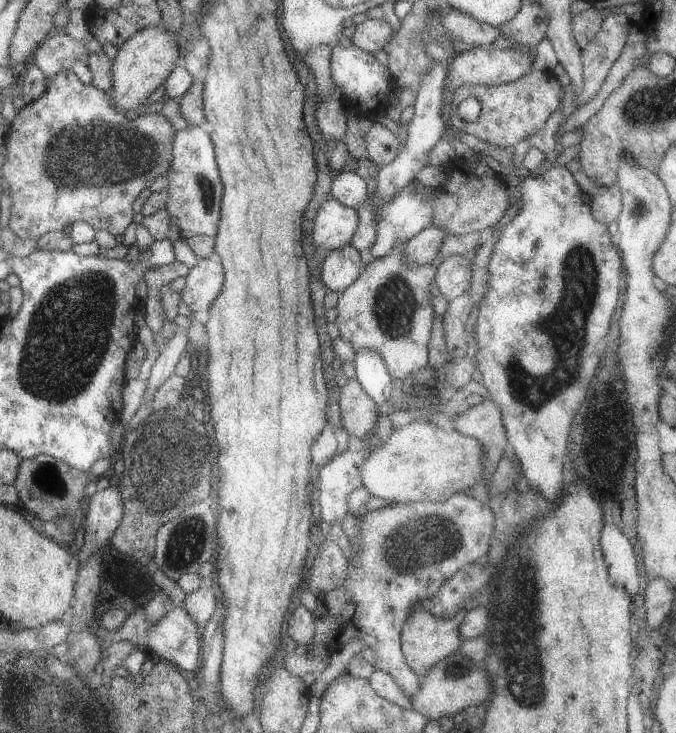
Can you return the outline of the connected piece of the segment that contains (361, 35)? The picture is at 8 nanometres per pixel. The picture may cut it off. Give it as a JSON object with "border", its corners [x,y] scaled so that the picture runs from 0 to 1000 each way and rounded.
{"border":[[[549,25],[549,27],[537,27],[534,33],[525,35],[519,60],[525,65],[534,65],[549,74],[549,71],[567,68],[567,63],[578,55],[578,49],[581,49],[581,38],[572,27]]]}

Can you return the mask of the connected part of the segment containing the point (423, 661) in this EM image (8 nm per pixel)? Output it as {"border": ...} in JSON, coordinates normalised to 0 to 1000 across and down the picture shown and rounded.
{"border":[[[614,829],[611,835],[605,835],[605,840],[596,846],[596,854],[593,854],[593,892],[599,906],[614,917],[617,925],[623,925],[643,903],[655,900],[670,889],[679,889],[676,884],[682,881],[685,873],[676,862],[676,854],[682,851],[688,838],[691,832],[682,832],[682,829],[670,840],[641,840],[626,829]]]}

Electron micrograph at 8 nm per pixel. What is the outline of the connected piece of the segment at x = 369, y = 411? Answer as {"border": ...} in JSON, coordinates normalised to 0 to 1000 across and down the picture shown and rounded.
{"border":[[[522,516],[501,535],[504,581],[519,598],[543,600],[552,581],[558,578],[558,551],[537,535],[534,524]]]}

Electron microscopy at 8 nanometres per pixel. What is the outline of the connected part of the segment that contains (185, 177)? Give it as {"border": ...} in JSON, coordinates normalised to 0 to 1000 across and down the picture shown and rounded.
{"border":[[[280,172],[259,180],[259,188],[253,191],[253,226],[244,243],[250,262],[244,289],[250,297],[259,300],[259,308],[265,311],[265,325],[280,327],[286,322],[315,322],[324,303],[327,251],[321,243],[309,186],[297,180],[294,172]]]}

